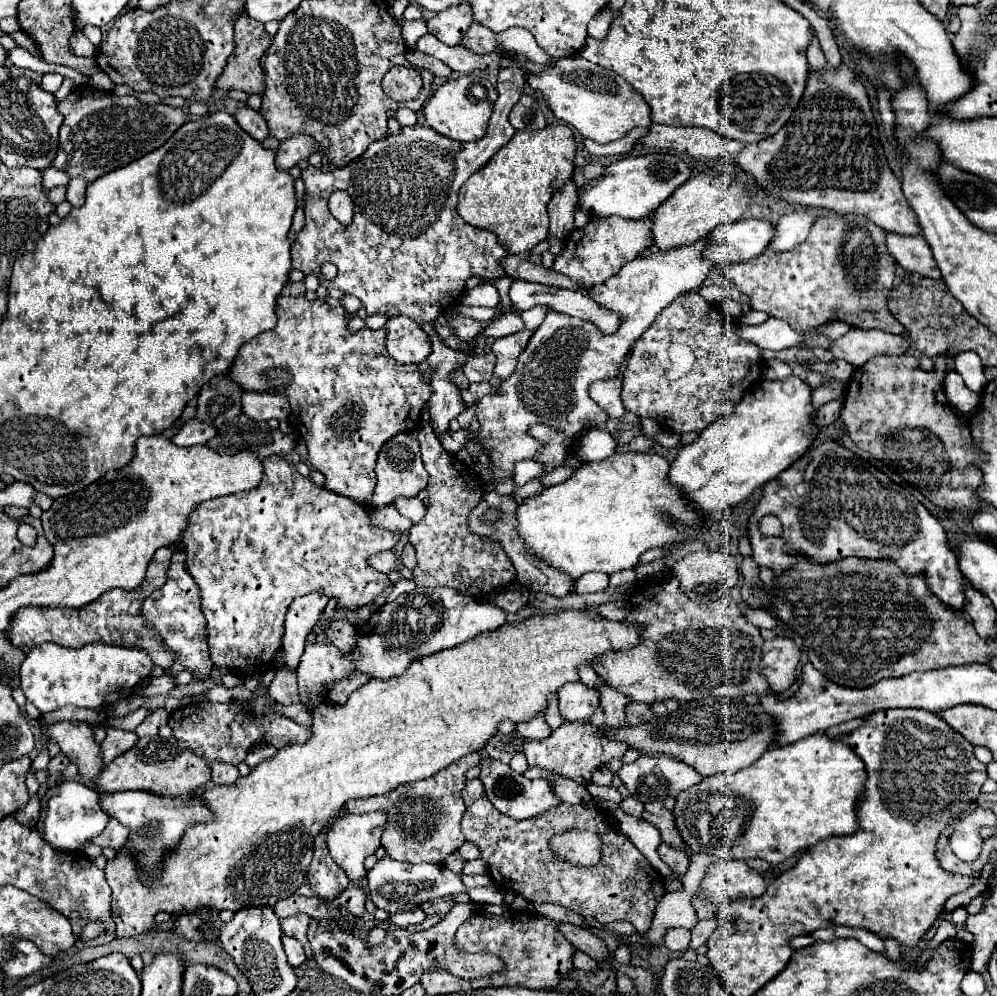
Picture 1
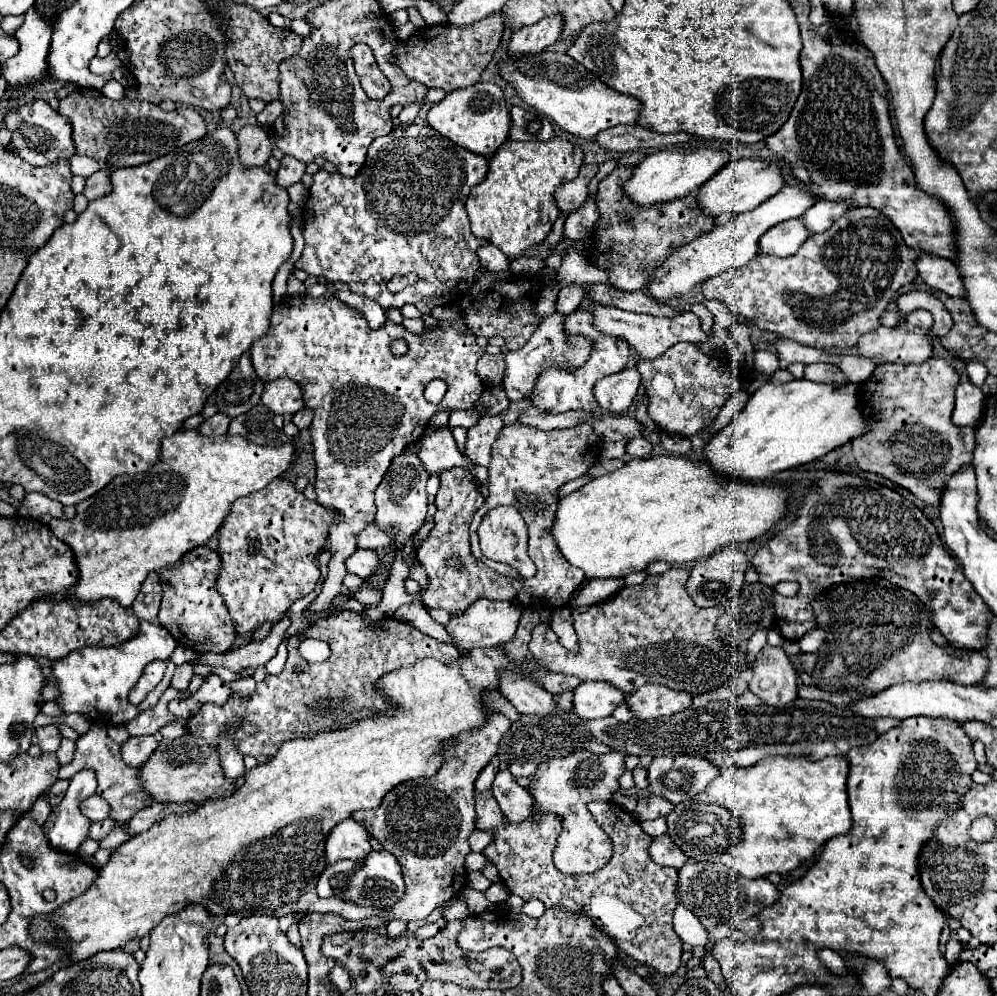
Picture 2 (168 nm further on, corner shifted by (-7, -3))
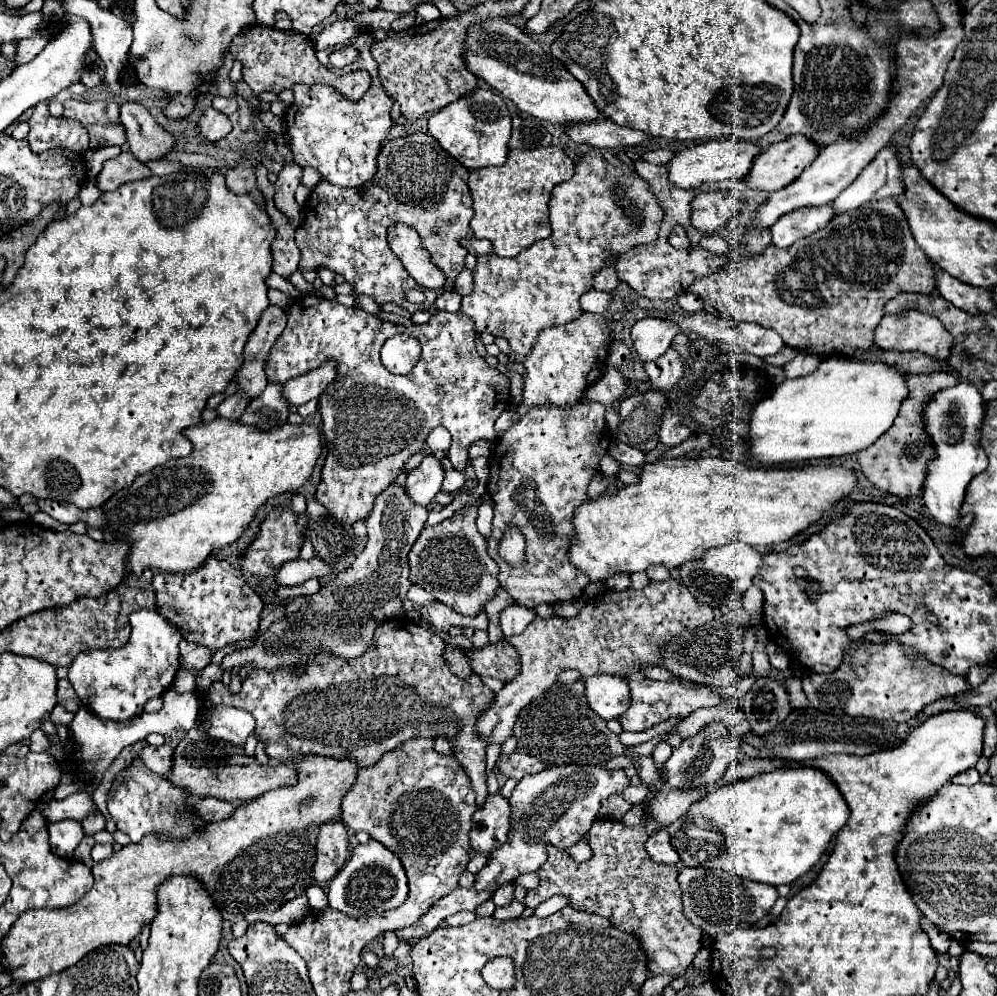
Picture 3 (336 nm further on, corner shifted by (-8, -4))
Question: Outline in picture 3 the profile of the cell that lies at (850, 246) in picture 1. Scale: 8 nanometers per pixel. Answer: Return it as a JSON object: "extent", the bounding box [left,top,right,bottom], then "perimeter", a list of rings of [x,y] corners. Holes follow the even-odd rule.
{"extent":[688,199,934,355],"perimeter":[[[882,199],[858,207],[856,213],[848,211],[836,215],[824,229],[796,241],[788,251],[768,245],[760,255],[736,259],[728,267],[694,281],[688,291],[700,295],[704,303],[724,319],[750,321],[774,329],[794,349],[816,349],[826,355],[852,355],[874,345],[872,335],[890,297],[896,297],[900,291],[934,291],[934,265],[914,243],[908,221],[898,205],[890,199]]]}

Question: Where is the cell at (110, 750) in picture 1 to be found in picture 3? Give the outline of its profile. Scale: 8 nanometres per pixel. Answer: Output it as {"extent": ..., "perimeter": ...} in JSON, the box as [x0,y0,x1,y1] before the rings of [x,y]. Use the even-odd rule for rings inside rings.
{"extent":[138,743,172,775],"perimeter":[[[146,743],[138,755],[138,761],[142,761],[150,771],[166,775],[172,765],[172,747],[168,743],[164,743],[160,747]]]}

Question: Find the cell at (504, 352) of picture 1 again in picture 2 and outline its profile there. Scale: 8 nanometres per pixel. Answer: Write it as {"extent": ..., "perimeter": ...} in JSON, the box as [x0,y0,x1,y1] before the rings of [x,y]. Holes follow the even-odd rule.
{"extent":[503,312,593,402],"perimeter":[[[555,312],[551,316],[547,316],[539,326],[537,332],[529,338],[529,342],[515,350],[515,352],[507,352],[505,354],[505,378],[503,378],[503,388],[507,392],[507,398],[511,402],[519,402],[523,398],[529,398],[535,386],[535,380],[539,378],[541,372],[545,372],[551,366],[559,366],[559,368],[569,368],[569,372],[581,368],[591,354],[593,342],[587,336],[573,336],[565,332],[565,314]]]}

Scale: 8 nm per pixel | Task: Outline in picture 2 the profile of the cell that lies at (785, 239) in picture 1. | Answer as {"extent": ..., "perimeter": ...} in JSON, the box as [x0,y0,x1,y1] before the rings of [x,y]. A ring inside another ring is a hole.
{"extent":[803,200,851,234],"perimeter":[[[819,200],[813,208],[809,208],[809,212],[805,212],[803,220],[809,228],[811,234],[815,232],[825,232],[839,216],[843,216],[847,210],[851,208],[849,200]]]}

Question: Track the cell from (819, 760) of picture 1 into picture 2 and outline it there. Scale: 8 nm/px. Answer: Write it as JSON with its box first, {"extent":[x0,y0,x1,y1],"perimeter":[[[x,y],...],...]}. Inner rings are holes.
{"extent":[667,756,851,878],"perimeter":[[[771,756],[761,760],[751,768],[727,768],[721,772],[697,800],[687,800],[677,804],[667,816],[667,834],[671,840],[689,856],[693,862],[721,862],[727,868],[737,870],[745,878],[765,878],[771,872],[785,874],[795,870],[801,862],[809,860],[829,838],[849,832],[851,810],[845,796],[845,780],[849,774],[849,764],[843,756],[825,760],[785,760],[781,756]],[[723,808],[731,814],[731,820],[741,830],[741,840],[727,848],[727,826],[721,826]]]}

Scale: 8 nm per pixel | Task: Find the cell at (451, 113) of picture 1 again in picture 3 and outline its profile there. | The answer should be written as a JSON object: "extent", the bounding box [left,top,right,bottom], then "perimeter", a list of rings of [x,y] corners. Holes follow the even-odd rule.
{"extent":[428,89,512,169],"perimeter":[[[478,89],[474,93],[468,93],[458,101],[446,105],[444,109],[436,111],[428,119],[428,133],[468,169],[506,163],[510,129],[512,129],[512,121],[508,115],[508,107],[504,99],[490,89],[482,89],[482,91]]]}

